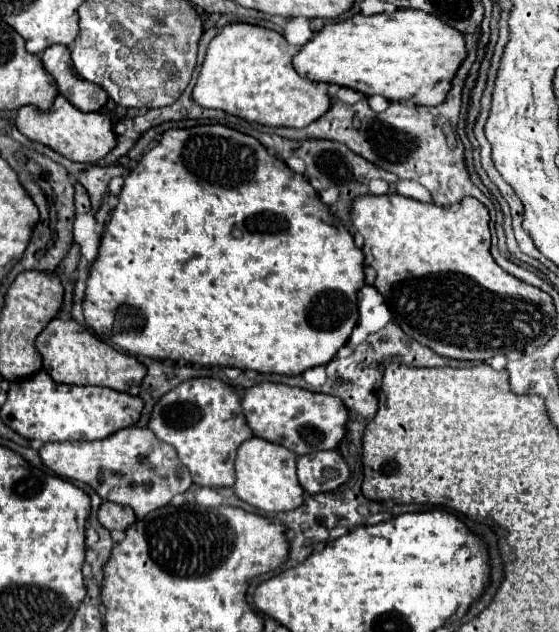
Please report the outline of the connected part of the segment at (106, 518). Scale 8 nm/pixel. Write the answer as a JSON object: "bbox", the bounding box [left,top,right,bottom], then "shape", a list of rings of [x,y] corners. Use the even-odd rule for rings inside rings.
{"bbox":[97,501,135,531],"shape":[[[109,501],[101,503],[97,517],[99,517],[99,523],[109,531],[113,531],[113,529],[125,531],[129,525],[135,523],[133,509],[121,507],[121,505],[115,505],[115,503],[109,503]]]}

